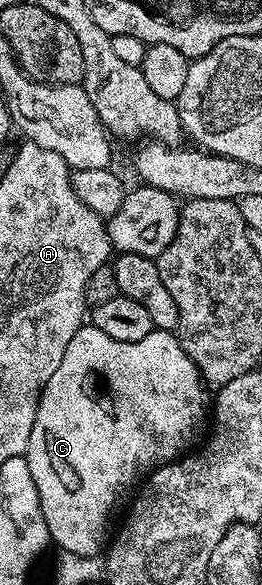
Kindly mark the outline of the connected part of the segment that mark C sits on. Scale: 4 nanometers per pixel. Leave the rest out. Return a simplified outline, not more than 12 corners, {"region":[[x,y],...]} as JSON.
{"region":[[78,328],[24,456],[53,546],[93,557],[125,491],[195,446],[171,332]]}

